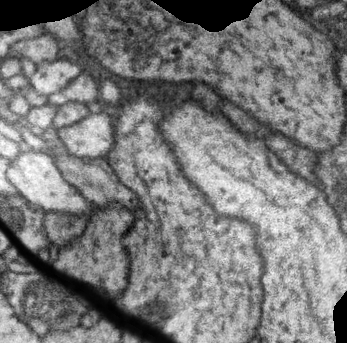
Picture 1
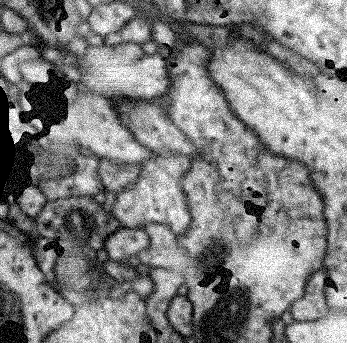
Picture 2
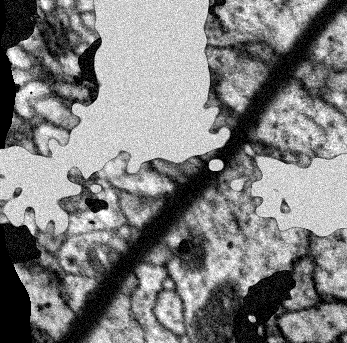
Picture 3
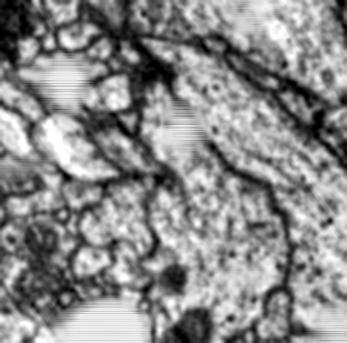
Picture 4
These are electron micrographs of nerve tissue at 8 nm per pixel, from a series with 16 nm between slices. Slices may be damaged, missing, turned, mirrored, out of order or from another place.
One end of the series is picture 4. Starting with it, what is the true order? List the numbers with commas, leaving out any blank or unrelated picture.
4, 3, 2, 1

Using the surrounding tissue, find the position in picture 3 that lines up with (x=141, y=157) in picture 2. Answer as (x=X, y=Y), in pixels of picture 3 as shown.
(x=163, y=189)

